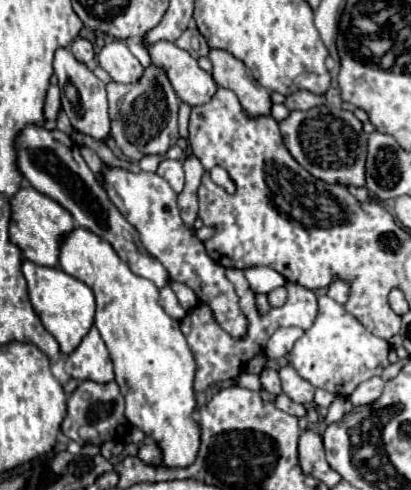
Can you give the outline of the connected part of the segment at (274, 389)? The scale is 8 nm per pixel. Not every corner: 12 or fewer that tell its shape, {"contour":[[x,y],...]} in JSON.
{"contour":[[266,367],[260,383],[272,395],[282,393],[276,369]]}

